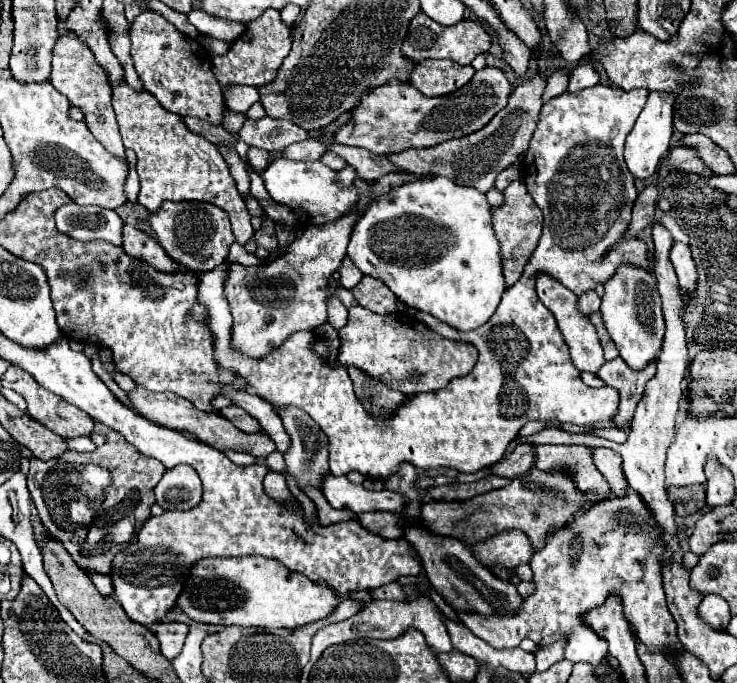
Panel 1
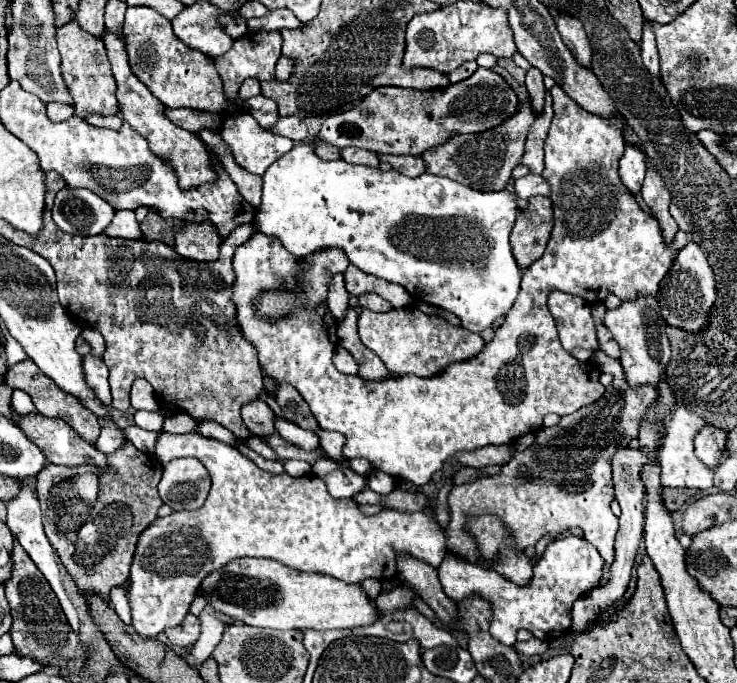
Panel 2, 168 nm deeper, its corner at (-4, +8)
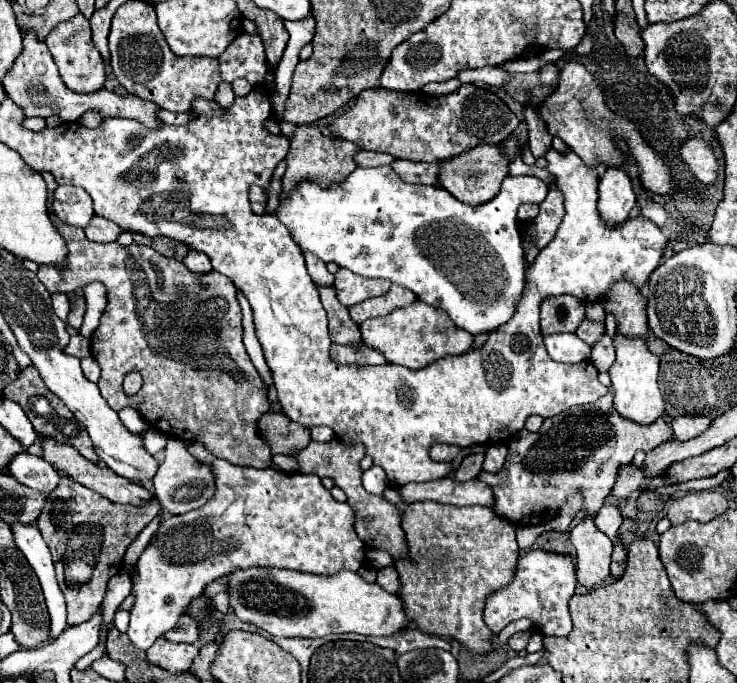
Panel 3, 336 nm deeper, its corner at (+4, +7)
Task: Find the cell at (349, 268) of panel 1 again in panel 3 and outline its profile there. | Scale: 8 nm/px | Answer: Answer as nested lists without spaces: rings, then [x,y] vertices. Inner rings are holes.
[[[338,269],[338,273],[334,277],[336,277],[336,281],[334,281],[336,295],[338,295],[340,303],[346,307],[352,307],[358,301],[364,301],[370,297],[380,297],[382,293],[388,293],[388,289],[390,289],[390,281],[358,277],[358,275],[350,273],[348,269]]]

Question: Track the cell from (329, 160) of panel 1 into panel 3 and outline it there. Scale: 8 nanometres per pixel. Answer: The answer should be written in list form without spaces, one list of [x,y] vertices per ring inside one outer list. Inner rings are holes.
[[[358,151],[354,155],[354,161],[358,167],[378,167],[382,165],[390,165],[394,161],[394,157],[386,155],[386,153],[374,153],[374,151]]]

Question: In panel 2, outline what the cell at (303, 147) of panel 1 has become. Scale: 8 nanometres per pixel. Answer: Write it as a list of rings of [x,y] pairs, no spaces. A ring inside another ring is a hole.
[[[478,68],[468,80],[436,90],[410,90],[396,86],[374,88],[356,108],[330,116],[320,138],[338,148],[354,146],[378,154],[422,156],[426,150],[454,138],[456,134],[478,134],[496,128],[518,112],[518,98],[502,76]]]

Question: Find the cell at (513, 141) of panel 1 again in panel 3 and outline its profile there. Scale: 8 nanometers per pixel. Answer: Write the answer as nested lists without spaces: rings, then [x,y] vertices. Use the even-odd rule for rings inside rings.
[[[480,143],[464,153],[460,153],[458,157],[450,157],[440,161],[440,173],[438,173],[438,183],[450,191],[454,197],[458,197],[460,201],[468,203],[468,205],[480,205],[486,199],[490,201],[498,189],[502,179],[508,175],[508,165],[510,165],[510,157],[506,157],[506,151],[502,149],[502,143]]]

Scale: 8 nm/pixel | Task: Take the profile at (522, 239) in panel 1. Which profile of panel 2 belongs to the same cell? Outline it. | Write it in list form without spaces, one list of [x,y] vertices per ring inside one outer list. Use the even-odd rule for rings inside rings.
[[[536,196],[528,200],[528,208],[518,212],[510,244],[520,268],[528,268],[534,264],[546,250],[550,240],[550,232],[554,226],[554,210],[552,200],[544,196]]]

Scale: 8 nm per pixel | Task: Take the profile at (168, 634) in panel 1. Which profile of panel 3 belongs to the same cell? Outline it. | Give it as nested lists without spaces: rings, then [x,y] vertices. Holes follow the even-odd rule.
[[[182,615],[178,625],[172,631],[166,631],[164,637],[172,643],[194,643],[198,641],[198,623],[190,615]]]

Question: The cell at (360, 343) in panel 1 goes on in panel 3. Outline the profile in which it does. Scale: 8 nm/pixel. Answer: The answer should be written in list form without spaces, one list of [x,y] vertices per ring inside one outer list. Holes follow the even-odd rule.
[[[414,301],[410,307],[396,309],[384,317],[366,319],[360,323],[362,341],[380,351],[388,363],[402,365],[408,369],[422,369],[436,359],[442,359],[446,355],[464,355],[472,349],[474,337],[462,329],[458,329],[442,309],[434,309],[422,301]]]

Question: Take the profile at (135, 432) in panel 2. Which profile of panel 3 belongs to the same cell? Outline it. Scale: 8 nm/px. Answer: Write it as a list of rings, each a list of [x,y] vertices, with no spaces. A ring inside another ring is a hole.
[[[148,429],[144,435],[142,435],[142,447],[150,453],[150,455],[156,455],[158,451],[164,449],[166,445],[166,439],[162,433],[156,433],[156,429]]]

